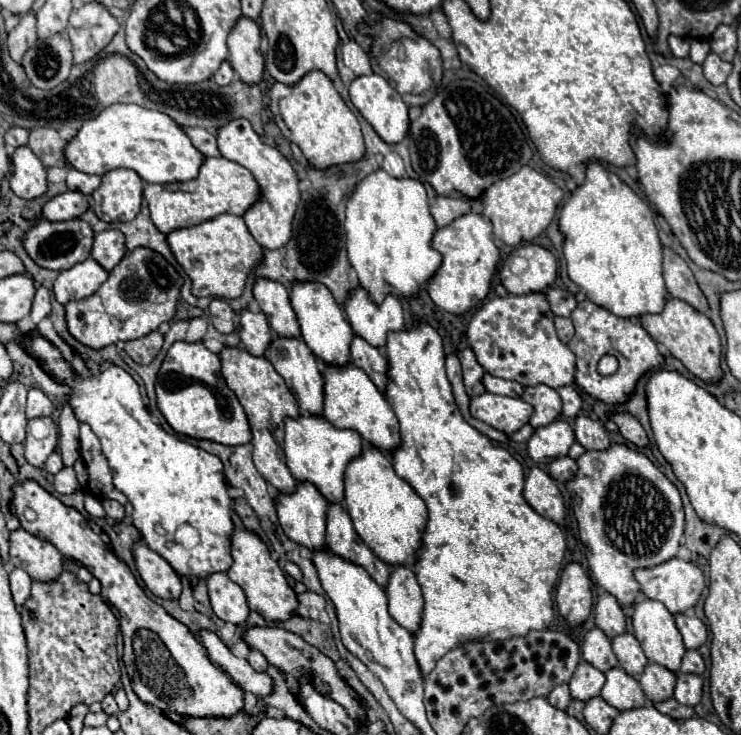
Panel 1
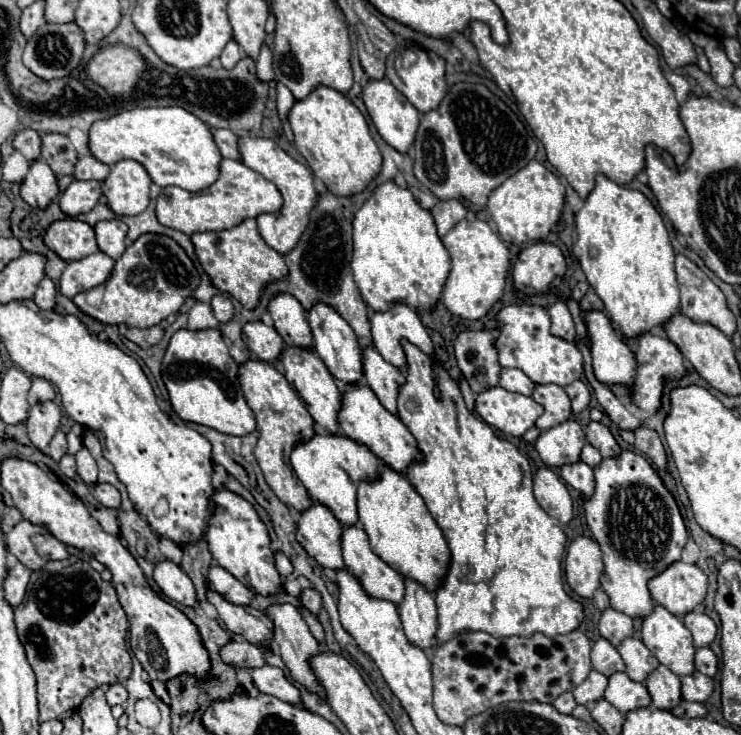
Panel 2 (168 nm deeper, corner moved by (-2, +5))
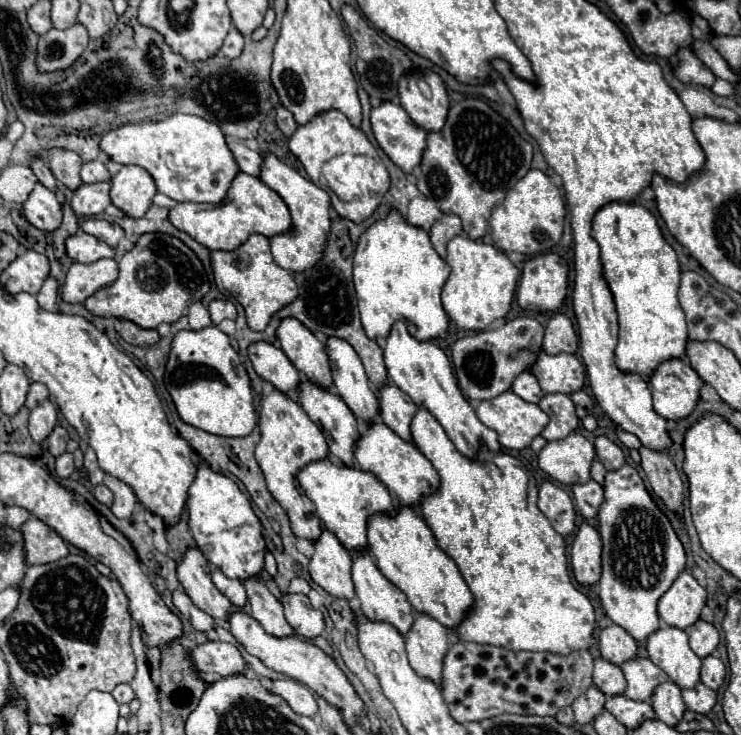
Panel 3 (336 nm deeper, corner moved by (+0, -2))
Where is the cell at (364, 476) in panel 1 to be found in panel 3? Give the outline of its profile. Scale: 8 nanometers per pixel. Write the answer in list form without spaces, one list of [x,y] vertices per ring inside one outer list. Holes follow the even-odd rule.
[[[401,505],[395,517],[373,515],[369,517],[369,553],[373,555],[379,571],[399,587],[417,613],[425,613],[439,621],[445,629],[457,629],[467,617],[475,599],[469,591],[455,561],[441,551],[427,523],[415,513],[415,509]]]

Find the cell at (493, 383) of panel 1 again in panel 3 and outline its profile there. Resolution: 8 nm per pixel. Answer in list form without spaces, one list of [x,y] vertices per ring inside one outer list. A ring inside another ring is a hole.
[[[521,373],[515,381],[513,381],[513,387],[511,387],[513,393],[517,393],[519,397],[523,397],[525,401],[529,403],[539,403],[543,399],[543,389],[539,387],[539,381],[533,377],[533,373]]]

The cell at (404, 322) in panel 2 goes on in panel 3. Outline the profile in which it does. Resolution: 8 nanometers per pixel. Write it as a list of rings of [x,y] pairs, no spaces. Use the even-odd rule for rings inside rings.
[[[397,321],[391,329],[391,335],[385,343],[385,365],[389,379],[407,393],[417,407],[425,407],[447,431],[449,439],[455,443],[455,447],[469,459],[475,459],[481,445],[485,445],[489,451],[499,453],[501,445],[497,441],[497,433],[489,427],[485,427],[477,415],[471,403],[465,399],[461,389],[457,387],[457,379],[453,375],[451,363],[447,355],[433,343],[433,341],[417,341],[409,335],[403,321]]]

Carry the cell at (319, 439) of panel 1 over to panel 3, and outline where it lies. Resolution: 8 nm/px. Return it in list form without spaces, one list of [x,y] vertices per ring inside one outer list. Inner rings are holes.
[[[329,459],[309,463],[299,473],[299,483],[307,497],[317,507],[319,519],[327,531],[331,531],[347,551],[365,549],[367,551],[367,519],[375,513],[389,517],[397,515],[393,499],[385,485],[381,485],[375,475],[363,473],[359,467],[333,465]]]

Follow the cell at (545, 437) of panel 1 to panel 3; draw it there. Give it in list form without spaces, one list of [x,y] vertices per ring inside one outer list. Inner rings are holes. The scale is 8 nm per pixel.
[[[571,433],[565,439],[547,443],[539,453],[539,467],[565,485],[591,481],[591,465],[595,447],[581,433]]]

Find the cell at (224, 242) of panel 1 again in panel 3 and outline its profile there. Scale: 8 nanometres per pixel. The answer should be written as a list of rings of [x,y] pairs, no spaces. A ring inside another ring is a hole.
[[[251,235],[235,251],[211,251],[211,259],[219,291],[243,305],[249,327],[253,331],[263,331],[279,309],[297,299],[297,285],[293,275],[273,261],[269,239],[263,235]]]

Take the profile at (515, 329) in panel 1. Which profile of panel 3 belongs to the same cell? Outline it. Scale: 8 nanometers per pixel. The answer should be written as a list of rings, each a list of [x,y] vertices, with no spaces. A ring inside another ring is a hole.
[[[545,351],[539,353],[537,363],[531,367],[537,375],[539,385],[545,393],[575,393],[585,383],[585,367],[583,363],[569,353],[547,355]]]

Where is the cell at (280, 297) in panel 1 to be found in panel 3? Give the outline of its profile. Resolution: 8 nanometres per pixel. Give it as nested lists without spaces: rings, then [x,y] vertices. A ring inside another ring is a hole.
[[[285,319],[277,329],[277,339],[289,361],[307,381],[325,389],[333,385],[327,349],[305,325],[297,319]]]

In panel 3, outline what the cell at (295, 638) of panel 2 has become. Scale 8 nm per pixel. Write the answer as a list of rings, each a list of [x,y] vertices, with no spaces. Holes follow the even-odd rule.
[[[251,577],[243,581],[249,603],[251,603],[251,615],[263,625],[263,629],[277,637],[293,635],[293,627],[285,621],[281,603],[273,597],[273,593],[265,587],[261,577]]]

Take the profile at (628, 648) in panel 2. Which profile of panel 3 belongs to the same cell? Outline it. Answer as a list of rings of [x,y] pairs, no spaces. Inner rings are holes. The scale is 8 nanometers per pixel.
[[[633,659],[621,665],[625,679],[627,679],[627,689],[625,697],[633,701],[649,701],[655,687],[669,681],[667,673],[659,669],[651,659]]]

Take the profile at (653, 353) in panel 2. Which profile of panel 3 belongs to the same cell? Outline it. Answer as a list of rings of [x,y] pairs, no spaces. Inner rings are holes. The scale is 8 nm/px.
[[[671,359],[657,367],[649,379],[653,407],[665,419],[683,419],[697,407],[699,391],[705,385],[685,359]]]

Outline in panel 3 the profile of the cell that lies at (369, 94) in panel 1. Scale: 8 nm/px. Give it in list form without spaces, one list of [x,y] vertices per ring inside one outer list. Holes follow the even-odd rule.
[[[389,101],[371,111],[371,125],[375,139],[387,157],[405,173],[413,173],[421,163],[427,131],[417,127],[401,105]]]

